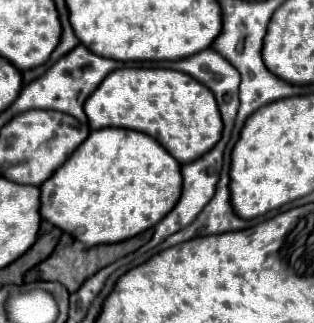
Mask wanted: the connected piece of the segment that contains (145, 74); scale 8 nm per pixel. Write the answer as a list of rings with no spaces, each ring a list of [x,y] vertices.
[[[116,69],[86,99],[84,111],[90,129],[124,127],[142,131],[158,139],[180,163],[200,159],[222,137],[222,119],[210,89],[174,69]]]

